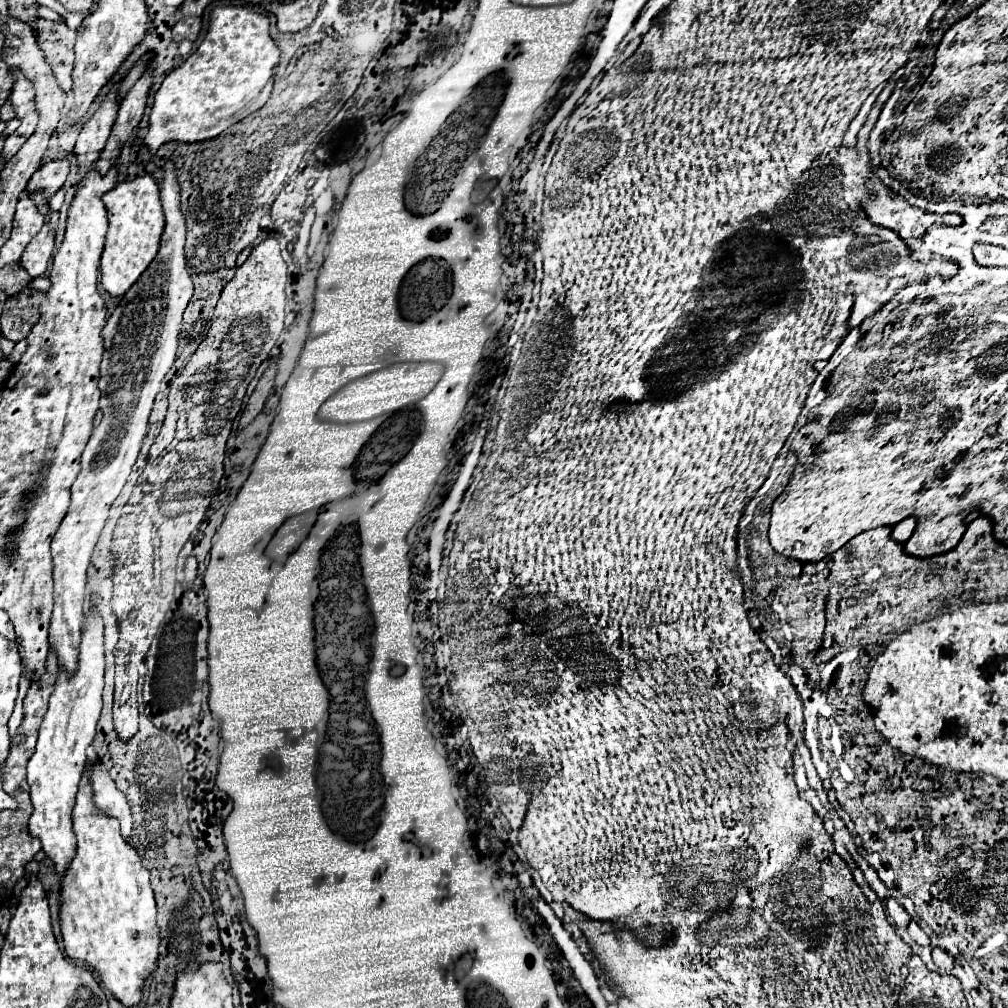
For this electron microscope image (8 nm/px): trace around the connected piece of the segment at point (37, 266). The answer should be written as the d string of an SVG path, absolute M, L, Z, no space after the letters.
M47 225L31 239L31 243L25 247L21 255L21 265L31 277L41 277L47 269L49 257L53 251L53 235L49 233Z

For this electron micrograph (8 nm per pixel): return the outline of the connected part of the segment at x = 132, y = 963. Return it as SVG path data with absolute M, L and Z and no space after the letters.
M89 759L81 777L77 805L73 809L73 831L77 835L77 855L69 863L63 879L61 879L61 905L59 905L59 921L65 943L65 953L91 969L97 971L101 983L127 1007L141 1001L141 987L145 979L157 967L157 945L159 935L155 927L155 899L153 889L149 885L149 871L141 865L137 851L121 837L119 821L115 817L105 815L93 803L93 787L91 787L91 771L99 759Z

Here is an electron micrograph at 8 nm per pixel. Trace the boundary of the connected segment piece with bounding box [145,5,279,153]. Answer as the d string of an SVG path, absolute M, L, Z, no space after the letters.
M235 5L215 7L209 15L209 29L199 49L191 53L181 67L173 69L161 83L159 91L155 93L155 103L149 115L149 131L145 137L147 147L151 149L151 153L155 153L159 145L171 139L183 143L195 143L221 135L227 127L245 119L247 115L251 115L253 111L261 109L267 103L277 65L279 65L279 49L269 35L268 16L249 7L235 7Z

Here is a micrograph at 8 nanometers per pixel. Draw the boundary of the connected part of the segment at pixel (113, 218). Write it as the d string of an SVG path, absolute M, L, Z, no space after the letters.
M151 175L135 177L133 181L117 183L103 195L109 213L109 231L101 255L101 285L111 297L121 297L149 267L159 251L159 237L163 233L163 211L159 201L159 187Z

